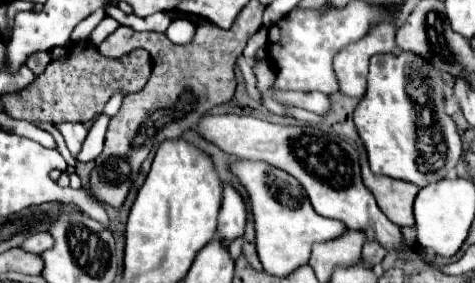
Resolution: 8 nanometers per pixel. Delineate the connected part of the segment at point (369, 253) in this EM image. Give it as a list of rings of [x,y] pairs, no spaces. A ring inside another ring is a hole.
[[[365,242],[363,252],[361,252],[361,258],[365,258],[365,260],[361,260],[361,262],[363,264],[367,262],[367,264],[375,266],[375,264],[379,264],[383,260],[385,254],[387,254],[387,250],[383,250],[383,246],[379,246],[377,242]]]

